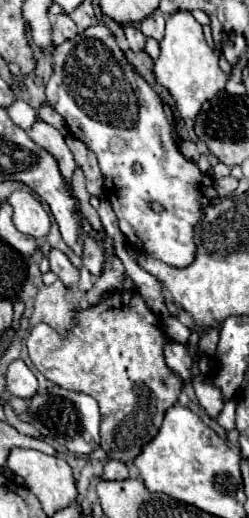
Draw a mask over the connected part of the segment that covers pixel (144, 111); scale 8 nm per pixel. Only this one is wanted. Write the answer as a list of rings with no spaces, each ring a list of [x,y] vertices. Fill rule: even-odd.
[[[106,25],[88,27],[88,31],[80,33],[76,39],[66,39],[62,45],[54,49],[52,59],[54,75],[46,85],[46,101],[66,119],[70,133],[76,139],[84,141],[96,153],[98,165],[104,175],[107,198],[112,201],[114,213],[120,221],[120,229],[126,235],[126,241],[134,249],[144,251],[170,267],[188,267],[196,255],[194,227],[202,219],[200,209],[216,205],[220,201],[220,195],[214,189],[214,179],[210,175],[206,177],[204,173],[200,173],[196,163],[180,153],[172,137],[172,126],[166,119],[160,95],[126,61],[122,49],[116,45],[116,39]]]

